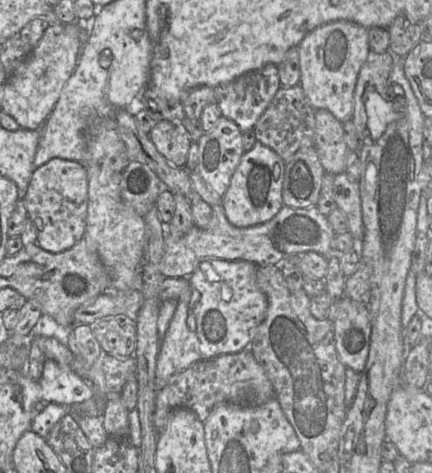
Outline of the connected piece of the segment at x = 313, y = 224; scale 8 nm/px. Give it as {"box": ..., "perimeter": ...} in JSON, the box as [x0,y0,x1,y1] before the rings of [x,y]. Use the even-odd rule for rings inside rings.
{"box":[160,203,343,277],"perimeter":[[[222,203],[211,206],[212,219],[206,228],[193,226],[182,236],[173,236],[166,231],[164,239],[164,256],[160,263],[160,271],[164,277],[189,277],[199,263],[208,258],[217,258],[228,261],[248,261],[258,267],[266,265],[279,265],[290,255],[303,255],[306,252],[316,252],[329,259],[336,256],[340,259],[343,253],[335,253],[331,242],[335,233],[327,219],[317,206],[309,208],[291,208],[283,206],[280,211],[269,221],[251,226],[235,227],[227,219]]]}

